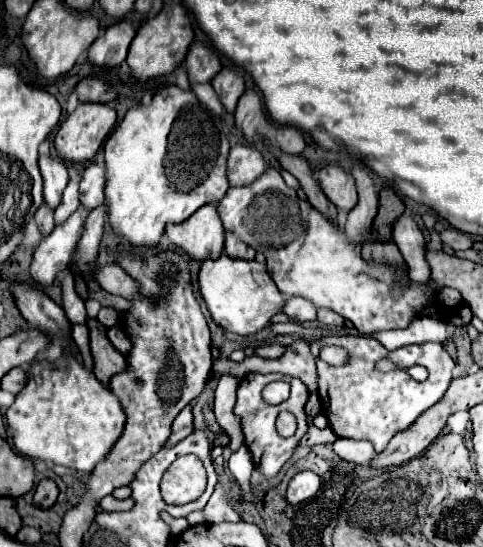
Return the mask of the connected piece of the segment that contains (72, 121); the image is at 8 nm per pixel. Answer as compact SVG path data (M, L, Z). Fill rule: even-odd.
M79 104L59 126L55 150L63 162L91 160L115 128L117 116L109 104Z

